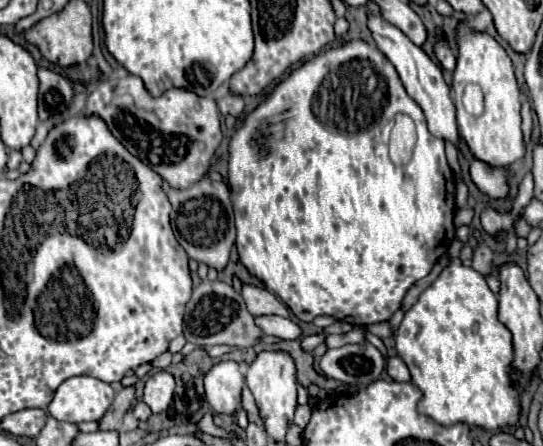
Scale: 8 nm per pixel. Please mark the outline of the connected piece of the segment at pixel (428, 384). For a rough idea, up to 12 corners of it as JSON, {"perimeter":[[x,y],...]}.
{"perimeter":[[451,263],[395,347],[449,427],[515,425],[519,373],[497,297]]}

